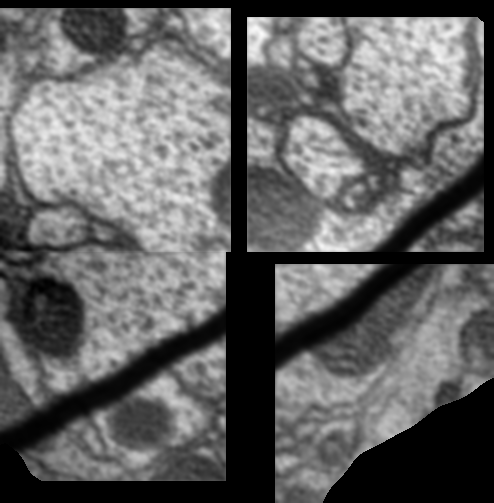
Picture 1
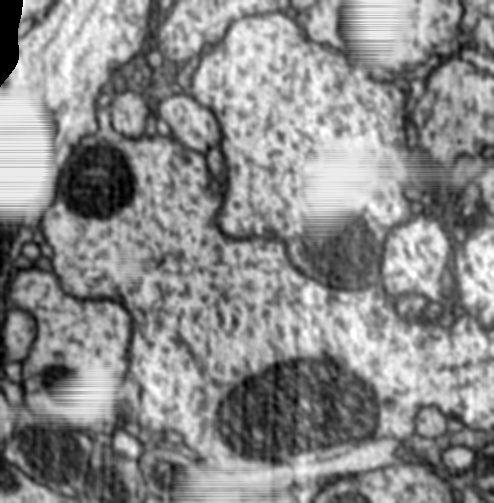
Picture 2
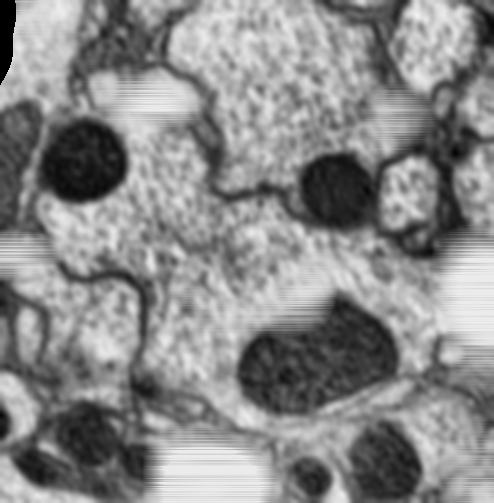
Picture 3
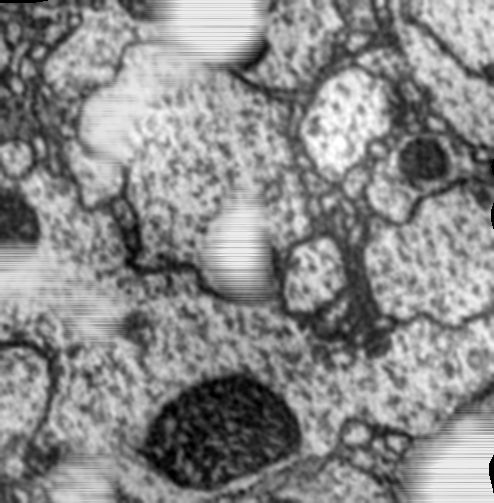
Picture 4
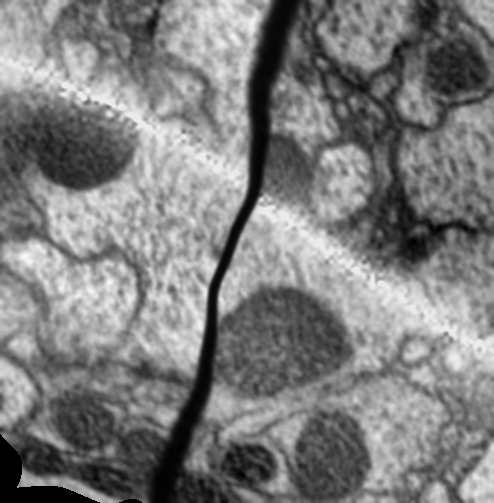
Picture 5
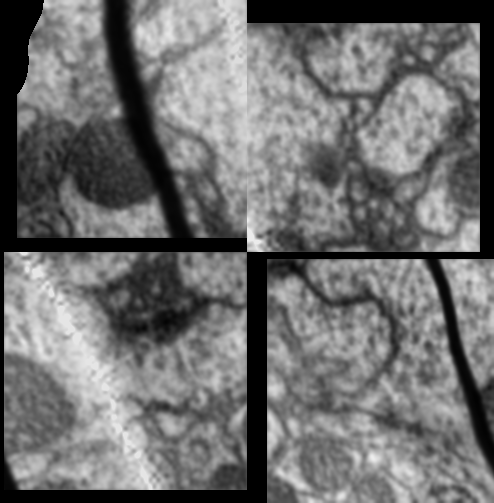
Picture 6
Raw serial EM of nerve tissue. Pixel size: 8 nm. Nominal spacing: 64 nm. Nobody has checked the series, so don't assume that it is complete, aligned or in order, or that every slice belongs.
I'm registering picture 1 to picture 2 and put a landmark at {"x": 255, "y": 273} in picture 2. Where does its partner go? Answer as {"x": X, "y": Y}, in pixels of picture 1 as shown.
{"x": 217, "y": 252}

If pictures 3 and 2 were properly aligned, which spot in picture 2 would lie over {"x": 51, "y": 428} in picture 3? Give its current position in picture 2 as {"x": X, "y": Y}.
{"x": 24, "y": 439}

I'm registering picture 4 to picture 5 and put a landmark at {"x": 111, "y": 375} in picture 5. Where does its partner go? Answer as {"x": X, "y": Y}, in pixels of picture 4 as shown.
{"x": 22, "y": 461}

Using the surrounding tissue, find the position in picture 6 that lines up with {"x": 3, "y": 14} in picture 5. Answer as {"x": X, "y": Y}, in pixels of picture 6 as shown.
{"x": 81, "y": 43}

